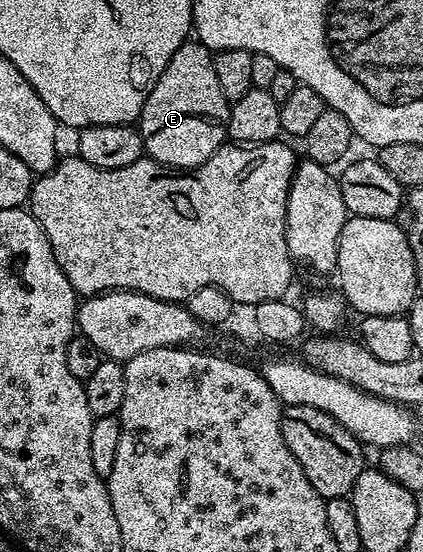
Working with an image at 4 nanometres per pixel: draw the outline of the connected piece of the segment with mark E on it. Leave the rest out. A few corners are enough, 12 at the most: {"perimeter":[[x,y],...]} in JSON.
{"perimeter":[[188,42],[145,98],[150,159],[199,168],[228,139],[212,49]]}

